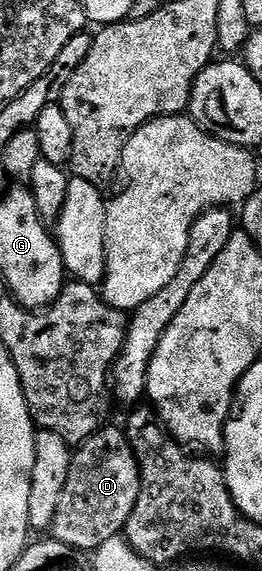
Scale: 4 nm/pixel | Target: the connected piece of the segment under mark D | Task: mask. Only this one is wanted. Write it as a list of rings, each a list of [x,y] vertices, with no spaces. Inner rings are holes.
[[[102,428],[74,450],[68,485],[50,526],[52,538],[73,549],[92,553],[103,543],[120,536],[138,502],[141,472],[130,453],[130,443],[122,428]]]

